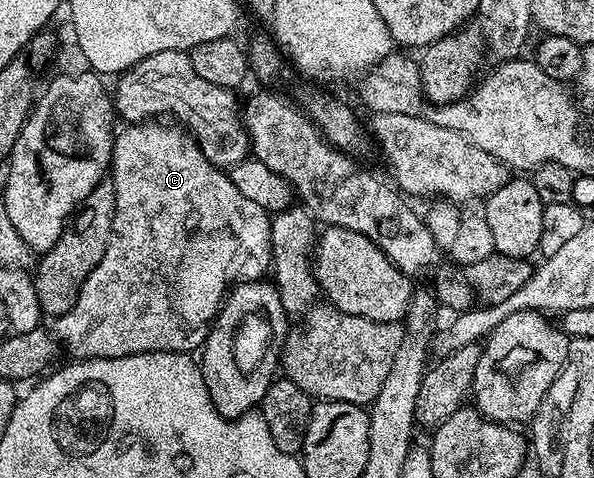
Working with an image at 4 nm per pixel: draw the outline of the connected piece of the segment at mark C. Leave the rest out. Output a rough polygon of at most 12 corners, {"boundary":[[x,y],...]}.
{"boundary":[[127,124],[68,357],[194,353],[272,267],[271,216],[190,131]]}

